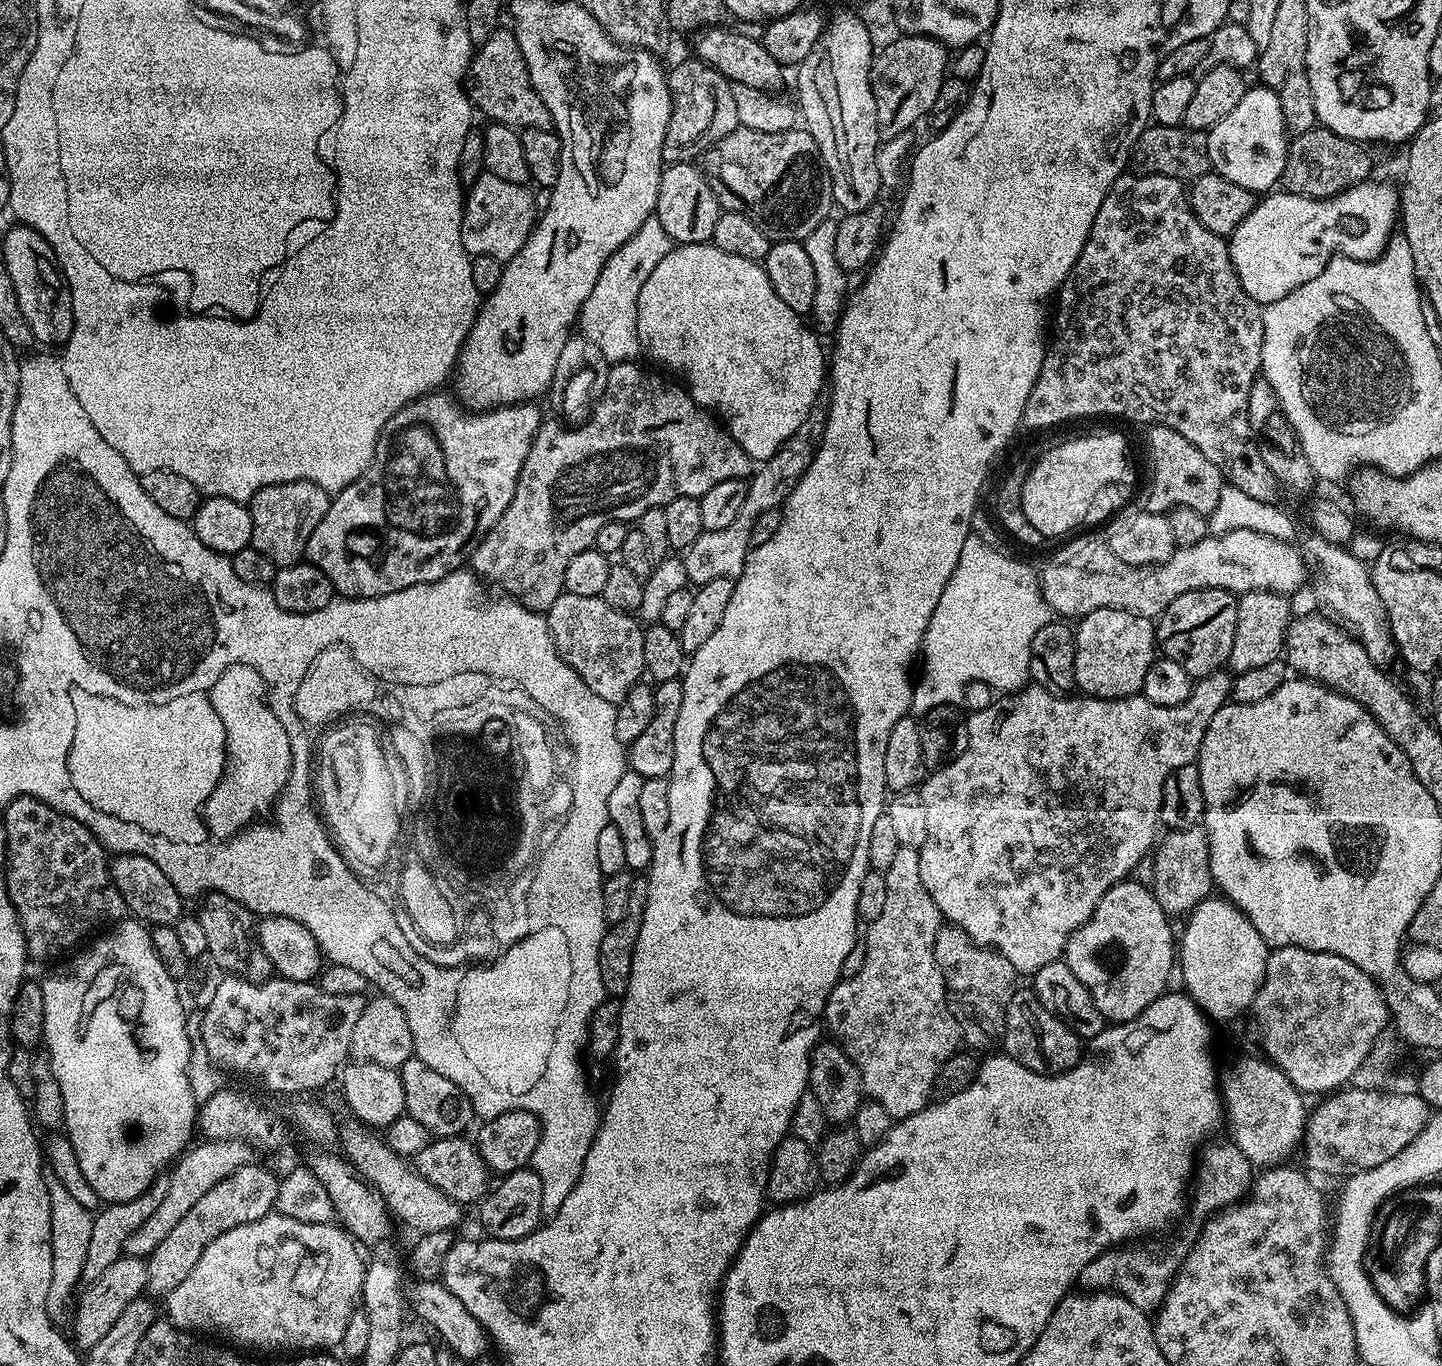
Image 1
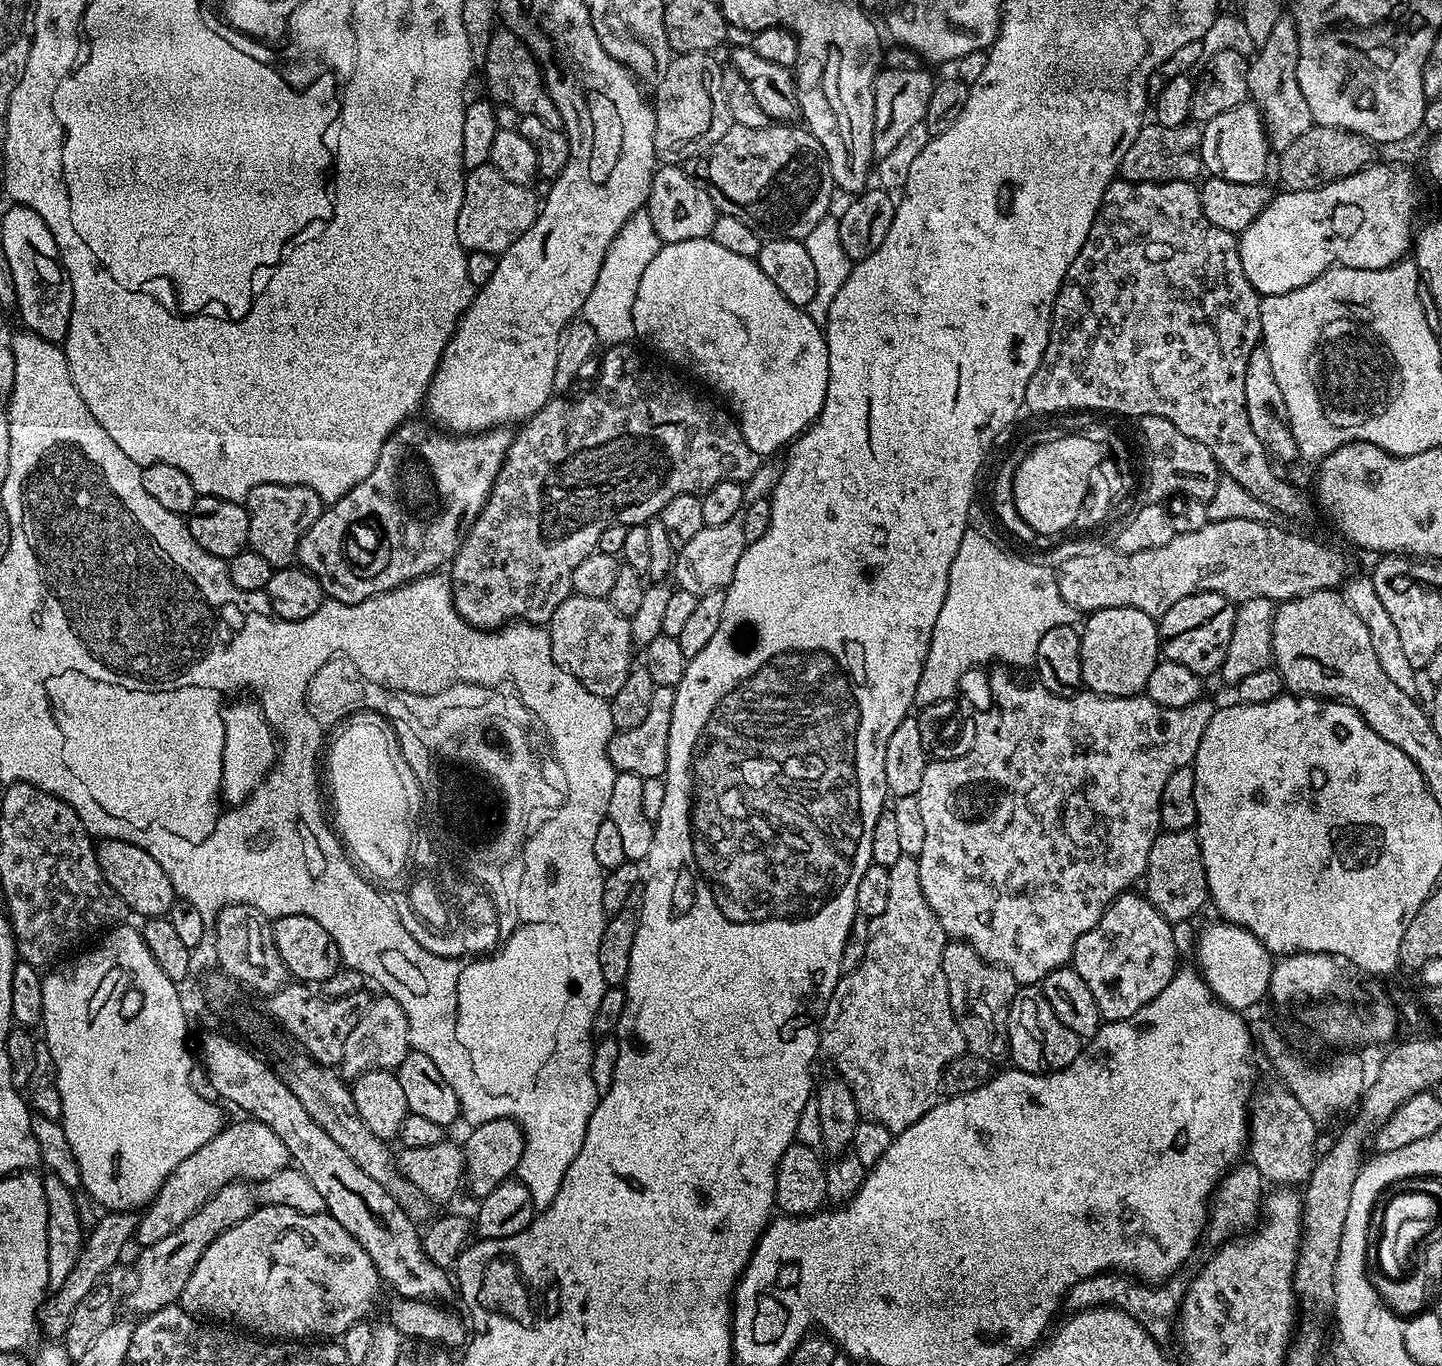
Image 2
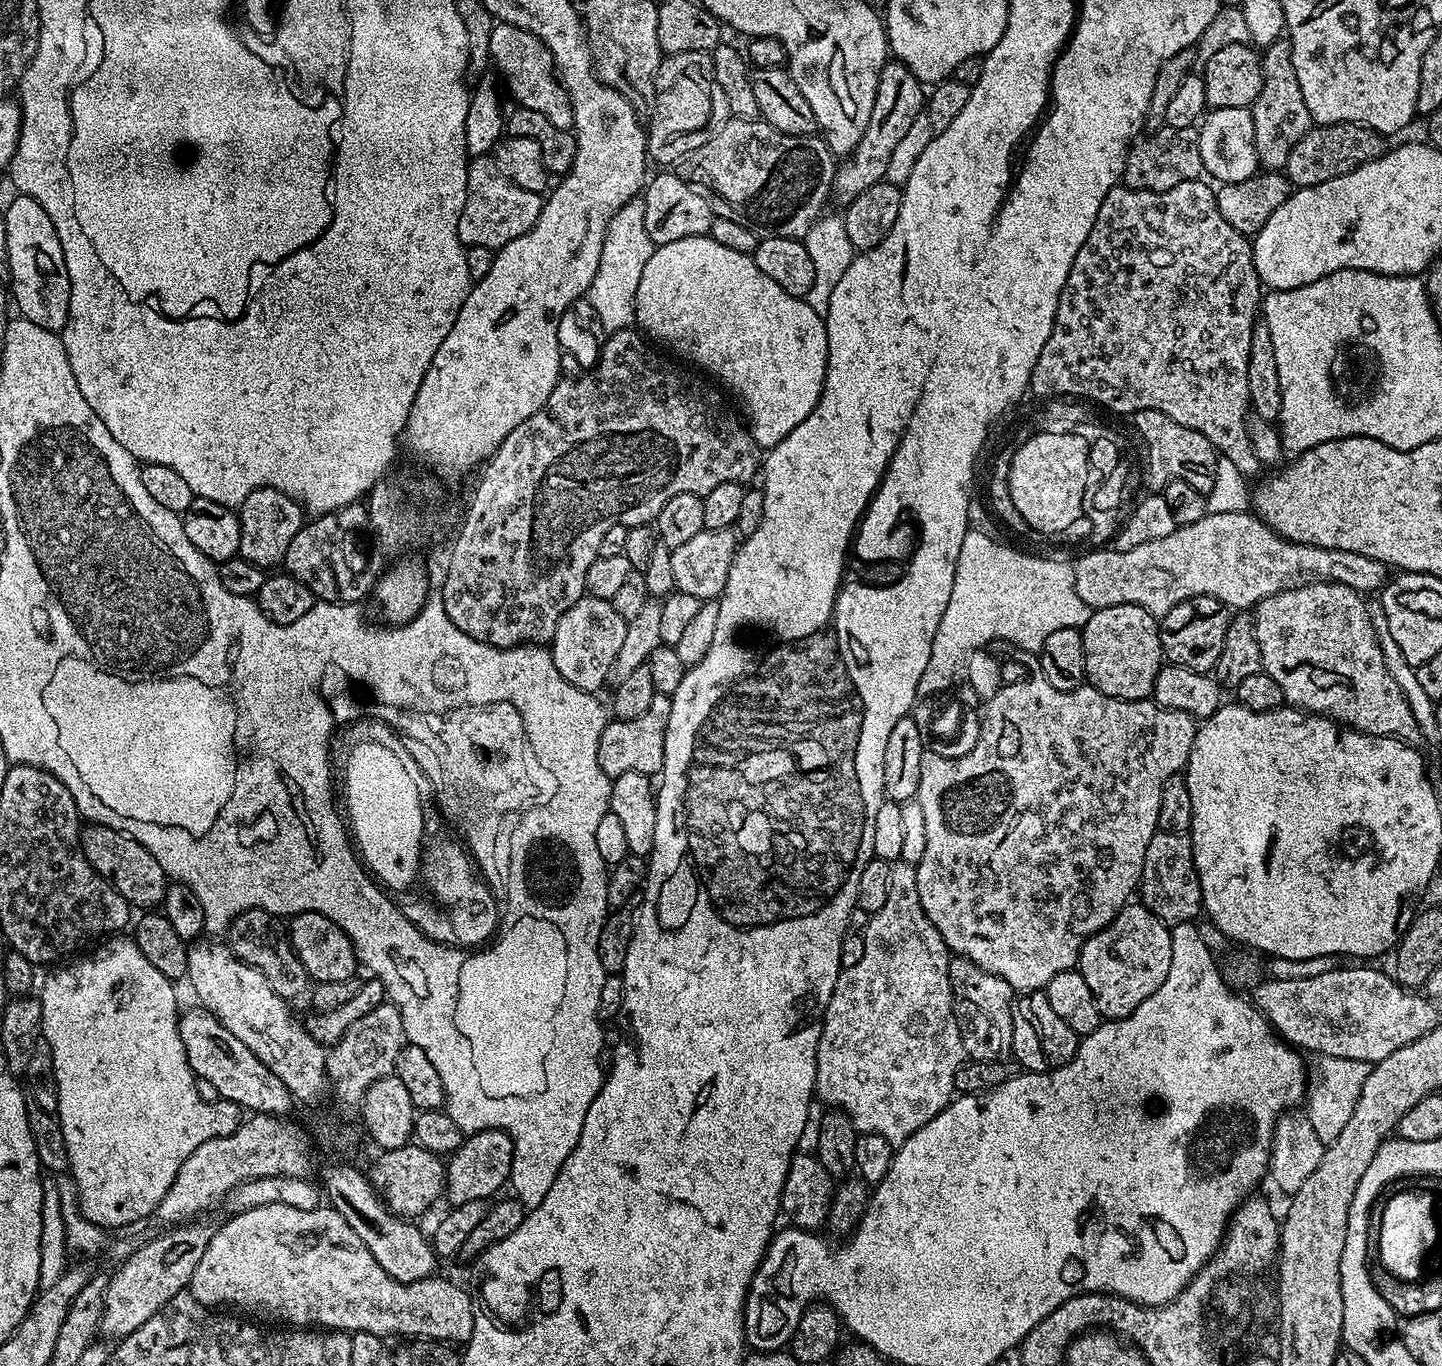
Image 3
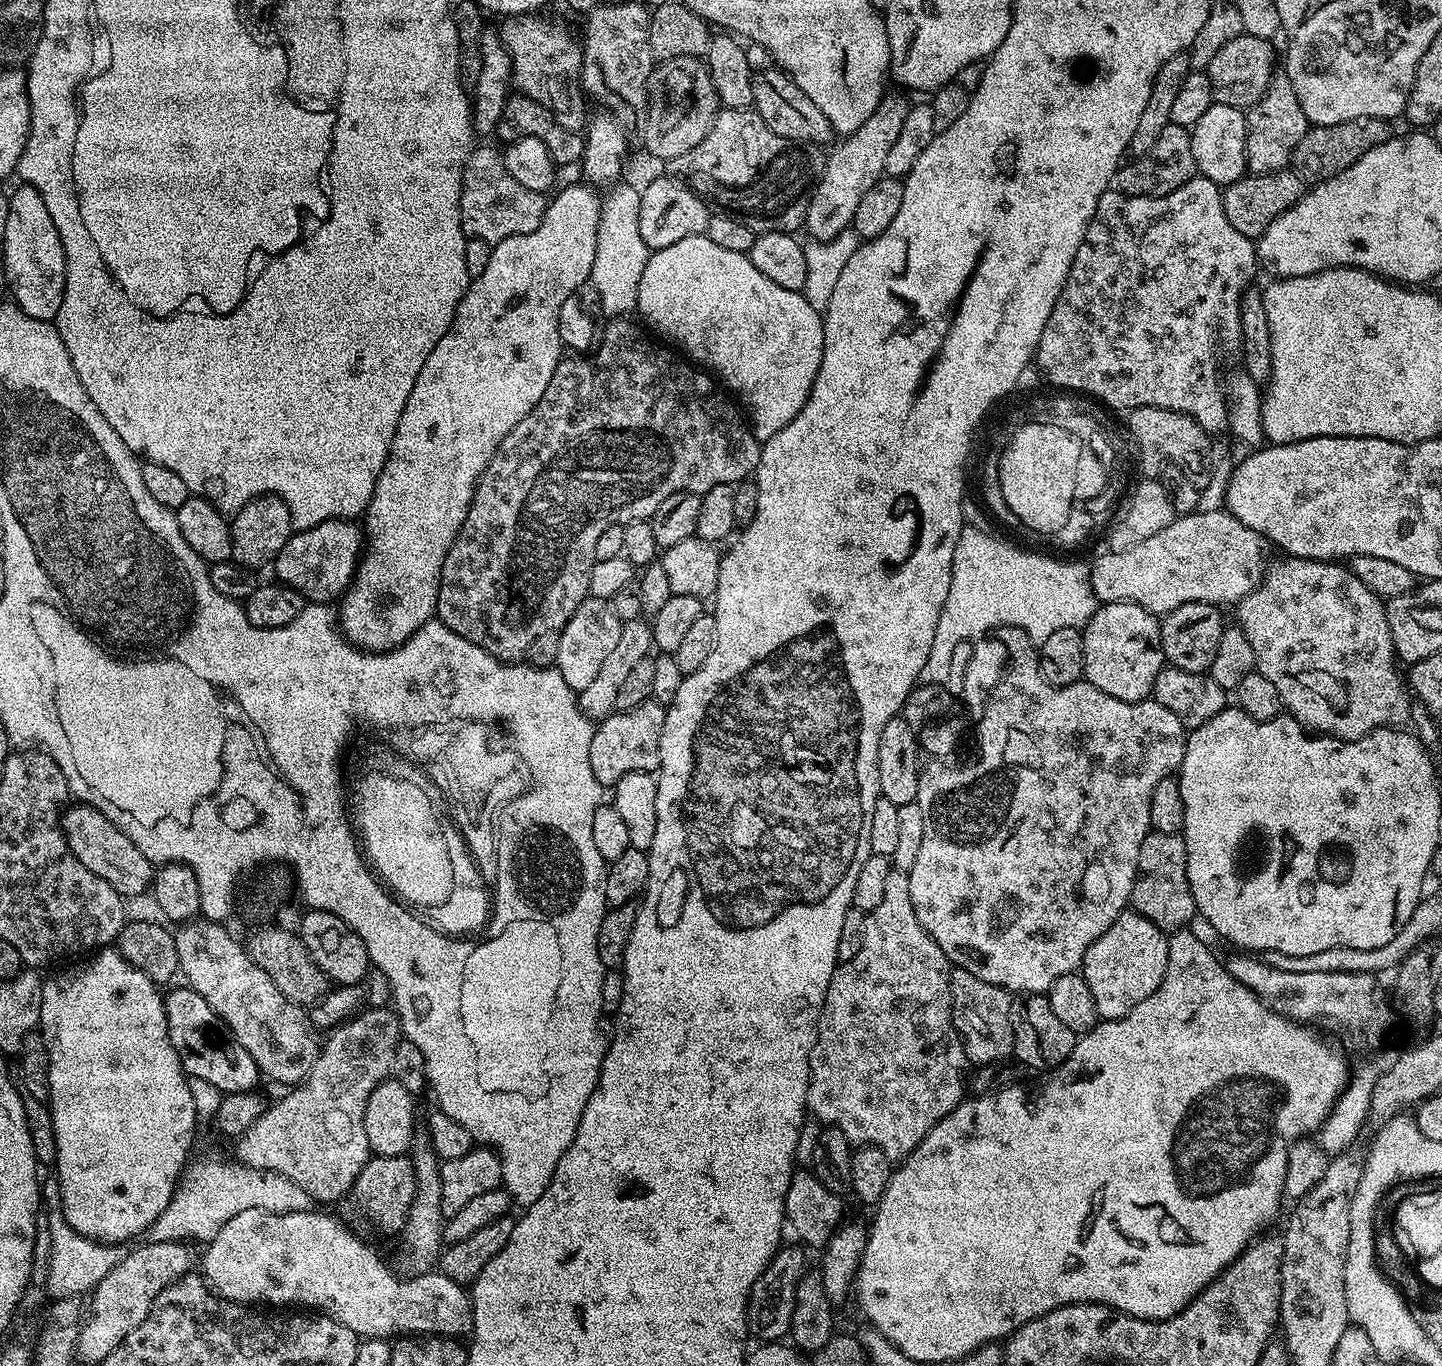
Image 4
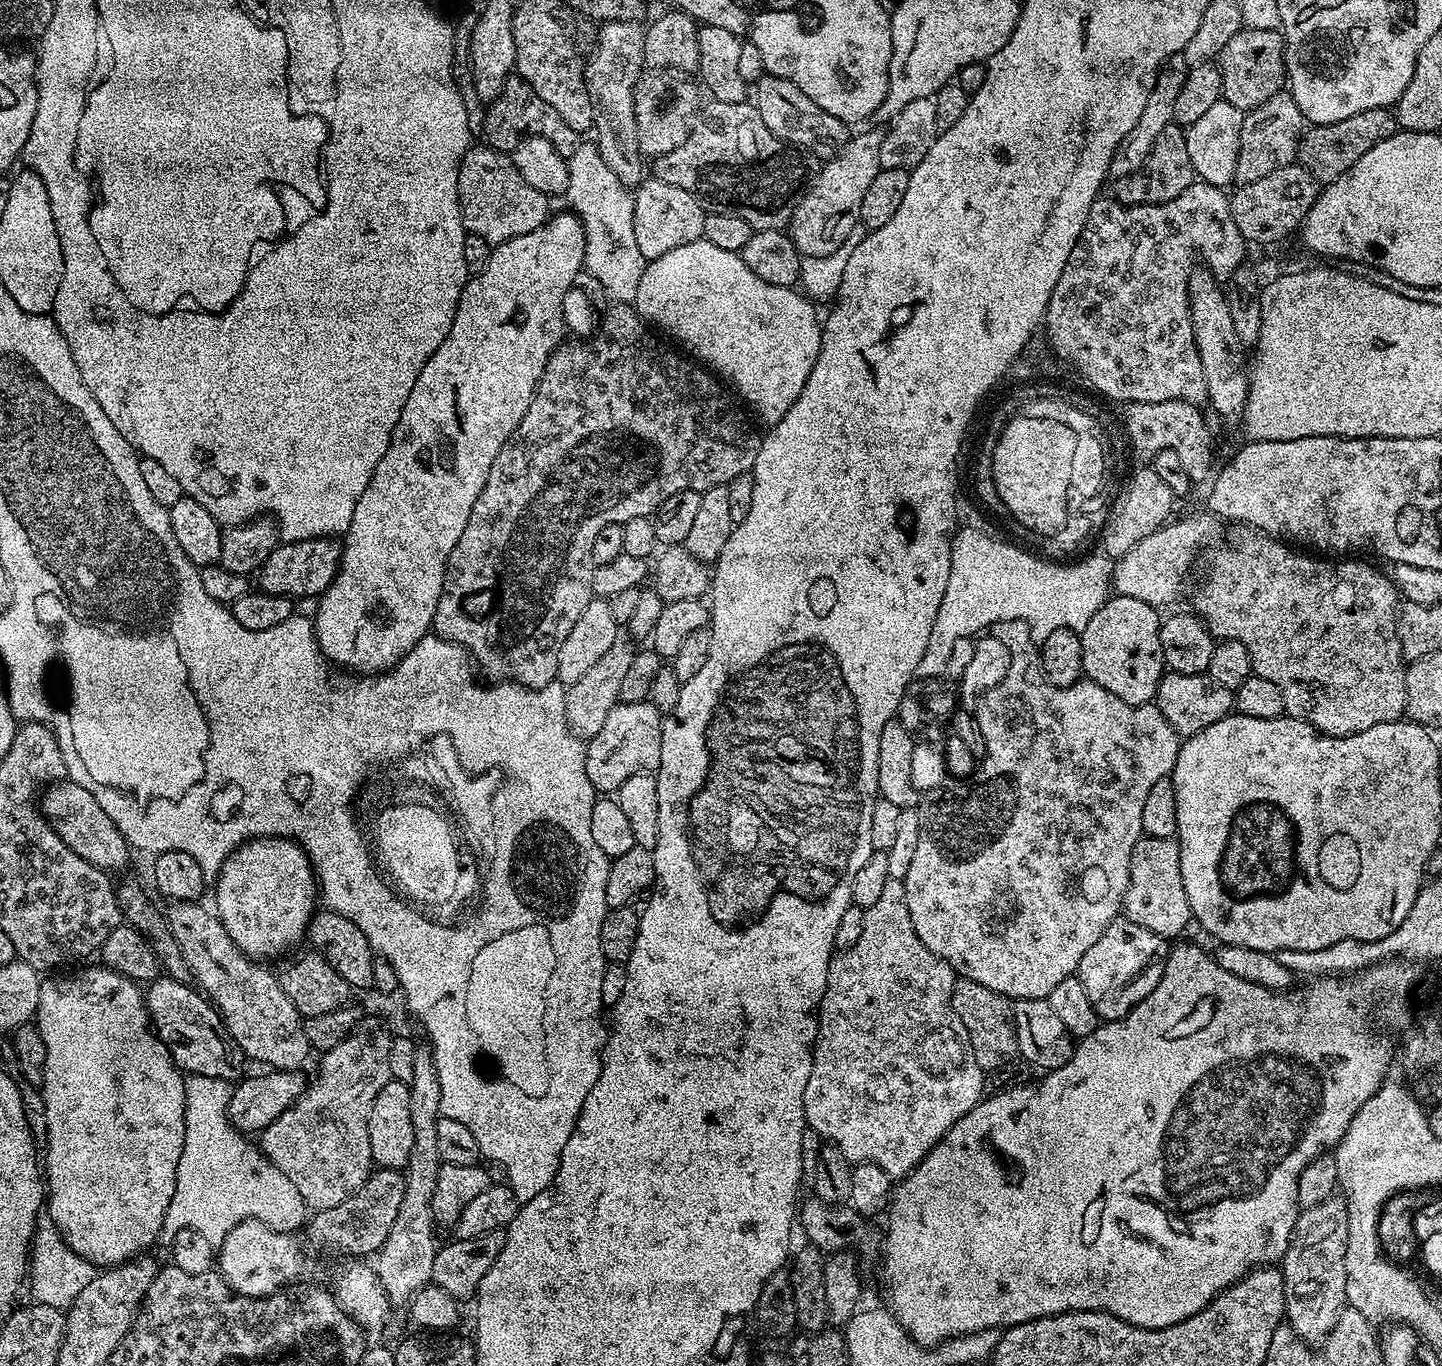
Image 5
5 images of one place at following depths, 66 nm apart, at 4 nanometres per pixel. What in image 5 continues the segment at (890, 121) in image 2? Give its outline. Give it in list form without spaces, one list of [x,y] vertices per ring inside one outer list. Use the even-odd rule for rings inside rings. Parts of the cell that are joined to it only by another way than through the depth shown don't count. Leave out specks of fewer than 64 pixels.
[[[876,131],[853,135],[839,154],[823,161],[821,168],[824,169],[817,176],[815,173],[806,191],[797,199],[790,235],[801,257],[834,254],[846,242],[850,230],[860,223],[862,197],[881,169],[878,150],[882,150],[884,132]]]

